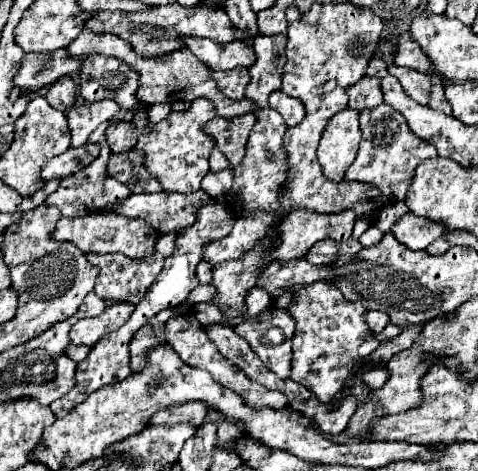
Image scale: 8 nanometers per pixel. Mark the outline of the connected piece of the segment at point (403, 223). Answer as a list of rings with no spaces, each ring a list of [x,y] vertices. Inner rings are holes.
[[[404,214],[392,226],[392,236],[406,244],[410,250],[426,250],[436,238],[444,234],[444,226],[438,222],[430,222],[428,218],[416,214]]]

